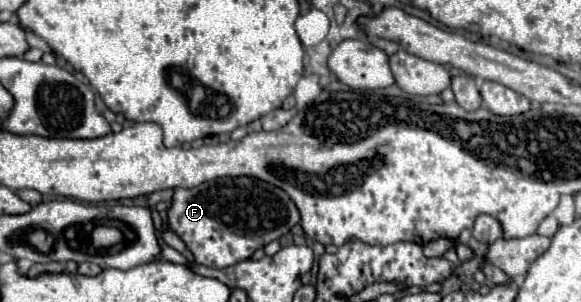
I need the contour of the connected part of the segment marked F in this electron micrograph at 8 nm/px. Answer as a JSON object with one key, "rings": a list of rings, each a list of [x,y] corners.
{"rings":[[[219,178],[211,182],[203,182],[195,188],[177,188],[173,194],[173,204],[169,208],[169,228],[181,236],[187,248],[193,252],[195,262],[211,268],[227,268],[241,260],[253,256],[257,248],[263,248],[271,240],[279,240],[299,222],[299,212],[293,200],[277,186],[271,186],[257,178]]]}

